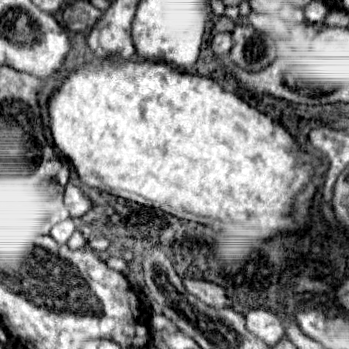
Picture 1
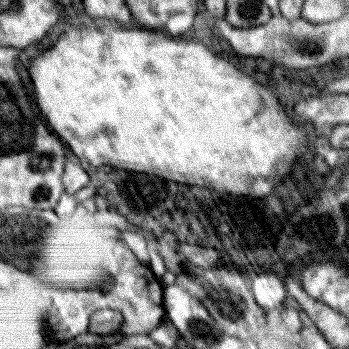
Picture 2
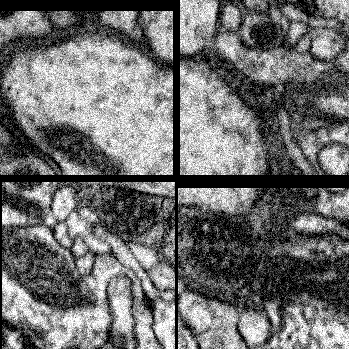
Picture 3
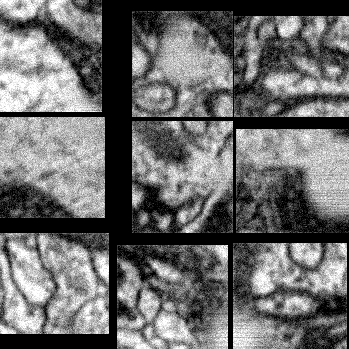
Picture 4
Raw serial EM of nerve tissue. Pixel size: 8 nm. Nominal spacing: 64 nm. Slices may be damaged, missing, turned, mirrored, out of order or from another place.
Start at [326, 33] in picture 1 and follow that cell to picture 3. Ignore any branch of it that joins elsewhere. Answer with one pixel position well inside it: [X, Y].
[327, 44]

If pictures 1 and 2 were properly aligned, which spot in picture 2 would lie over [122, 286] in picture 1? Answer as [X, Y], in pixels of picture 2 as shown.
[127, 257]

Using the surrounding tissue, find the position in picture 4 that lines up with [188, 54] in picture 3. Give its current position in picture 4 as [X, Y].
[24, 20]

